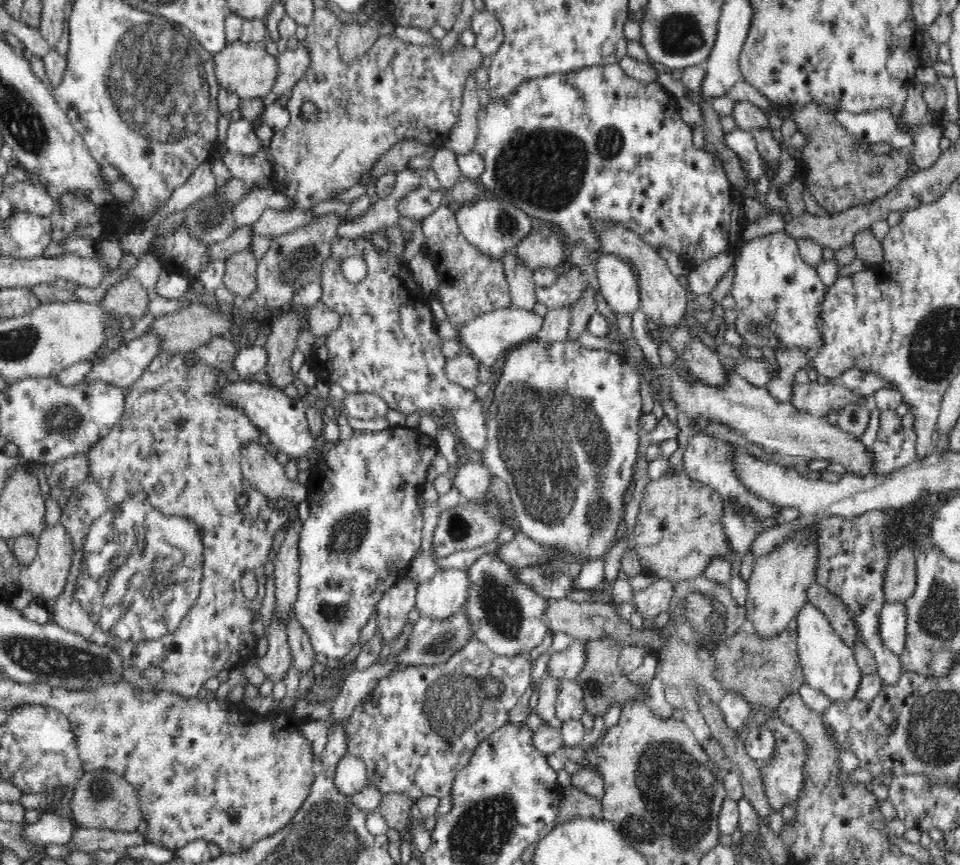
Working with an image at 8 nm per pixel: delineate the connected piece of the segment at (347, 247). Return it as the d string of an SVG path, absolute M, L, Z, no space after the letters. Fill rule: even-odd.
M394 225L393 227L388 227L385 230L385 237L387 238L389 244L389 251L385 253L380 253L380 251L376 251L376 248L368 239L347 239L344 237L336 236L334 240L331 242L331 256L328 260L324 261L323 268L319 274L320 286L322 286L322 295L321 295L321 303L329 306L334 312L337 312L341 316L340 326L330 332L328 336L324 336L322 338L316 338L314 343L314 353L313 359L308 359L307 361L310 363L312 369L314 369L314 373L316 373L316 377L322 381L326 381L330 384L338 384L338 386L342 387L346 393L373 393L377 396L380 396L387 404L390 409L398 411L404 415L410 415L413 413L425 412L429 414L438 415L440 418L445 414L445 411L450 414L451 418L454 418L457 424L457 435L460 437L461 442L468 448L470 452L475 454L482 454L484 450L486 450L486 446L488 444L488 428L485 420L485 413L483 410L483 400L480 401L476 398L476 394L469 389L463 388L459 386L456 382L451 382L446 375L446 363L447 359L442 355L442 343L444 340L438 335L438 330L436 329L436 322L434 321L434 315L432 315L432 311L430 310L430 302L431 297L426 294L422 287L420 287L420 283L418 283L418 279L416 279L415 272L408 265L404 259L402 259L402 252L404 252L404 248L406 248L406 244L408 242L409 236L406 232L401 228L401 226ZM349 256L360 256L360 258L364 259L364 262L367 264L367 276L365 279L360 280L357 283L351 283L344 277L344 273L342 273L342 269L340 265L345 258Z

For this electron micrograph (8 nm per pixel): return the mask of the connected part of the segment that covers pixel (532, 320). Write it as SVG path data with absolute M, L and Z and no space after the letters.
M510 306L504 309L492 310L486 314L478 314L476 318L469 319L460 327L460 340L462 344L476 356L476 360L480 362L478 369L479 385L490 382L491 366L498 359L498 356L506 350L510 350L512 346L518 346L520 342L528 342L530 338L536 338L542 328L544 317L536 315L533 311L519 309Z

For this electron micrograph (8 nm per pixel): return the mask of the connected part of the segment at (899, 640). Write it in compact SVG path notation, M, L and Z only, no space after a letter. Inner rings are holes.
M903 601L885 602L879 616L879 633L884 647L900 656L907 642L907 610Z

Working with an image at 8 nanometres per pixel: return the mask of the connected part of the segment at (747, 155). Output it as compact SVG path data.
M736 126L731 133L724 134L724 143L734 151L747 174L747 178L755 185L756 181L763 177L767 168L765 168L765 162L758 151L753 134Z

